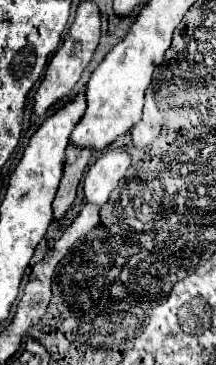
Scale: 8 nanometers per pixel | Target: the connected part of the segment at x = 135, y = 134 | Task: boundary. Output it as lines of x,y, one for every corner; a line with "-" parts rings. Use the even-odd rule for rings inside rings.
150,86
145,93
142,118
138,124
132,126
130,134
132,134
132,140
136,146
146,146
152,140
156,140
160,130
162,130
162,114
156,105
153,86

